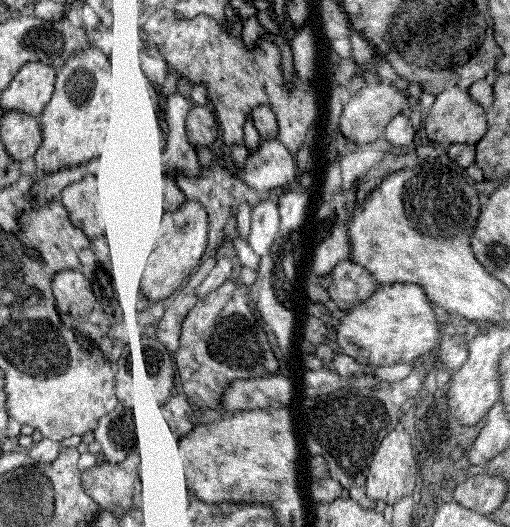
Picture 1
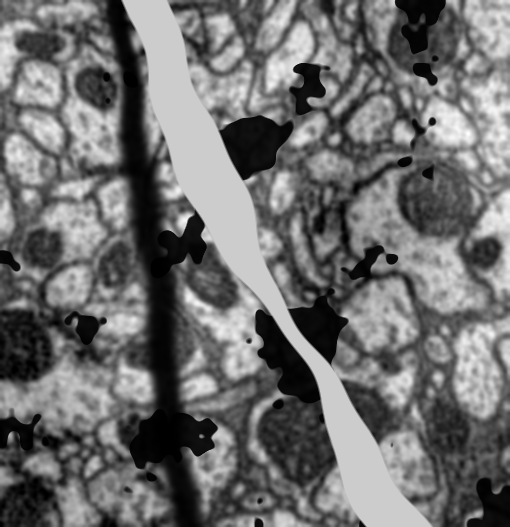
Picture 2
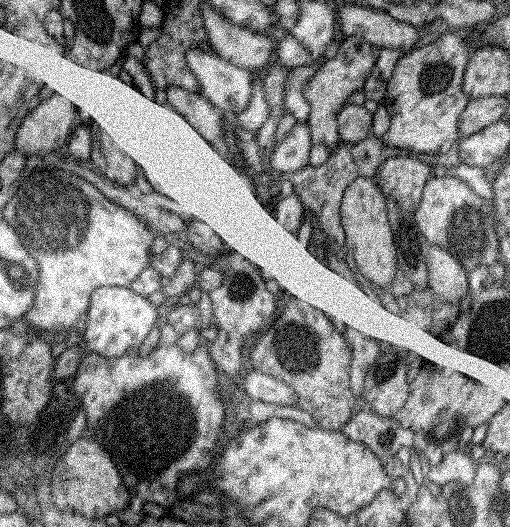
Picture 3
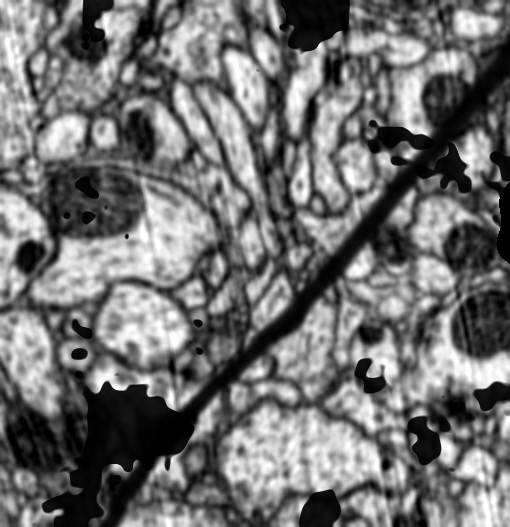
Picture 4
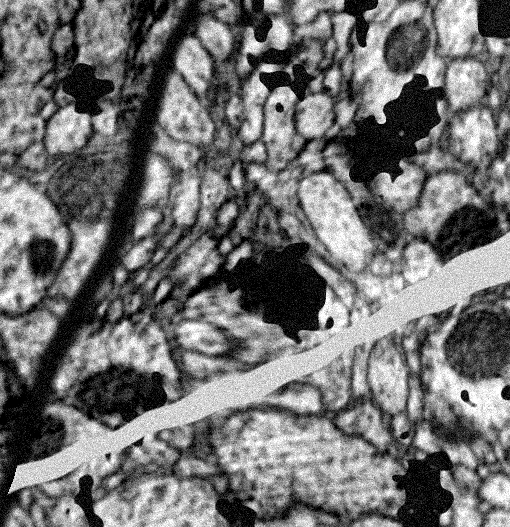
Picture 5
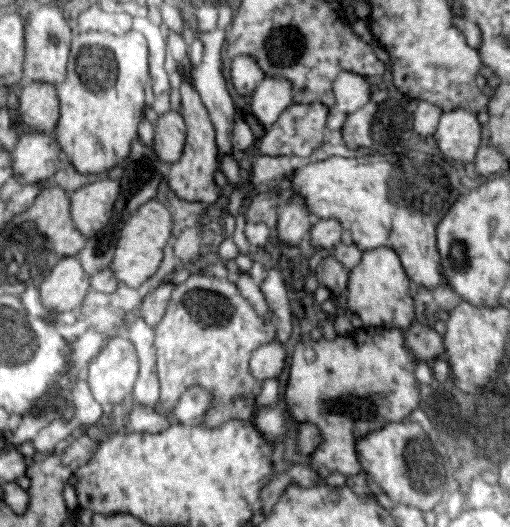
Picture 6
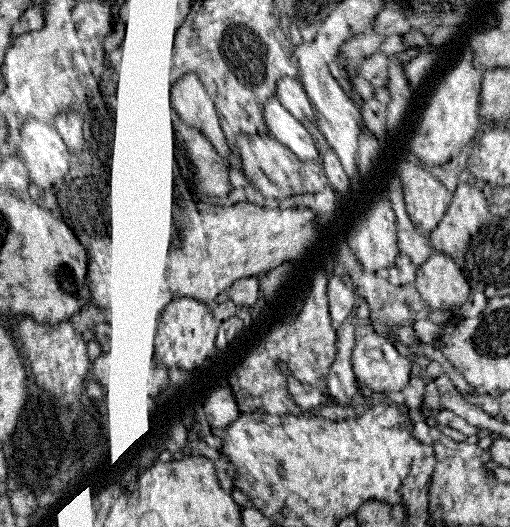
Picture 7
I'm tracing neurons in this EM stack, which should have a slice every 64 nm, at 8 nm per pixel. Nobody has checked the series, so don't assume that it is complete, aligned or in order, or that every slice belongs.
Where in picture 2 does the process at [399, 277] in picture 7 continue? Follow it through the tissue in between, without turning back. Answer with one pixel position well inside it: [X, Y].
[136, 292]

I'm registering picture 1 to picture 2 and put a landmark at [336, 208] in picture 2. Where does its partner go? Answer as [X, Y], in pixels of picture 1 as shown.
[337, 216]

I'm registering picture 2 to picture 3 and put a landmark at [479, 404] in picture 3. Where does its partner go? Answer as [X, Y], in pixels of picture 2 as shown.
[16, 404]

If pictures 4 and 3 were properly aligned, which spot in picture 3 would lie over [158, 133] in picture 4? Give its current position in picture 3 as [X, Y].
[114, 158]

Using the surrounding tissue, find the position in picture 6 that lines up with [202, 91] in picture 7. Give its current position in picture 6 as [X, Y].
[341, 78]

